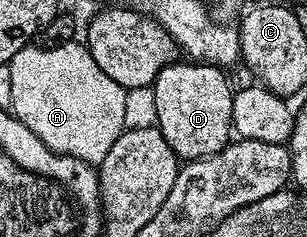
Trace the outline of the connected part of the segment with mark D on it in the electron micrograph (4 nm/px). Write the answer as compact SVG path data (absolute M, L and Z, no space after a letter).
M178 60L164 66L153 81L151 93L153 114L157 117L155 125L161 131L163 140L171 144L178 159L206 158L229 145L234 133L231 104L235 90L229 87L225 74L226 71L219 66Z

